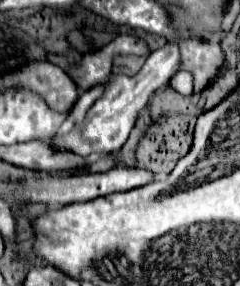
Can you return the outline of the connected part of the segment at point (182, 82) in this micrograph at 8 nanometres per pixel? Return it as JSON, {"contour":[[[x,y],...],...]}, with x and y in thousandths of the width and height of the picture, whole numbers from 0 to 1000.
{"contour":[[[746,248],[746,262],[713,276],[713,304],[754,332],[804,325],[804,262],[788,248]]]}

